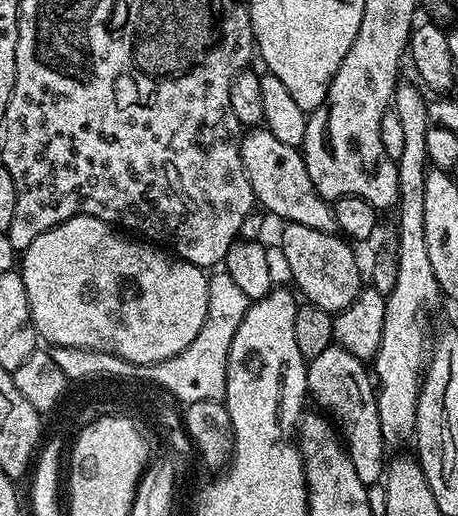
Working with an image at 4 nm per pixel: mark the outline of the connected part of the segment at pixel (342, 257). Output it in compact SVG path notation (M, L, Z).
M286 223L281 232L281 256L289 267L289 276L297 283L296 291L308 303L327 310L330 314L341 312L361 292L361 268L357 265L354 245L340 235L311 230L311 226Z

